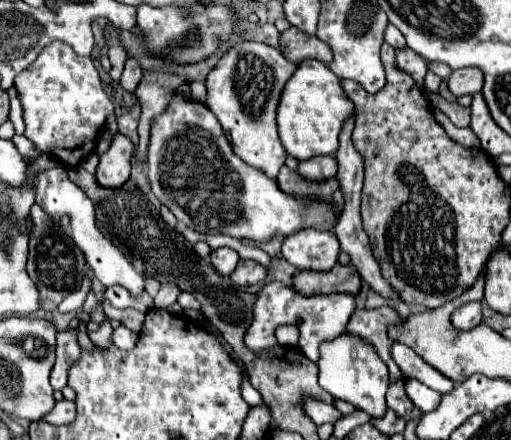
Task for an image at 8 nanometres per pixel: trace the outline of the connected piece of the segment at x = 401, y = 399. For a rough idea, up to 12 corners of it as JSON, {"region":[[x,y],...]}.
{"region":[[404,379],[390,383],[386,401],[404,421],[420,417],[404,393]]}

